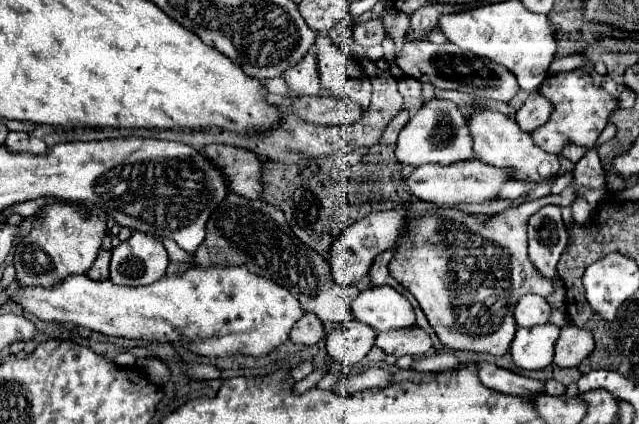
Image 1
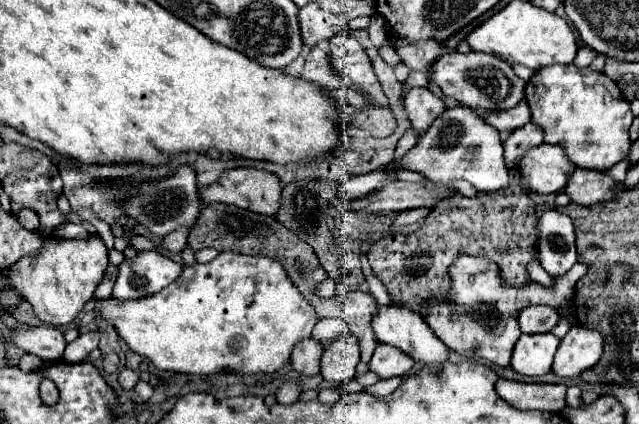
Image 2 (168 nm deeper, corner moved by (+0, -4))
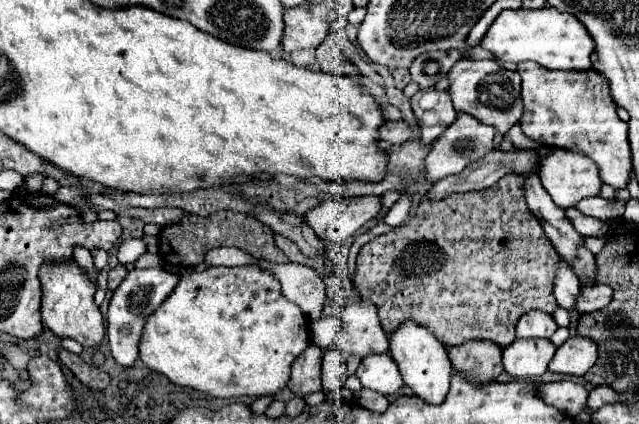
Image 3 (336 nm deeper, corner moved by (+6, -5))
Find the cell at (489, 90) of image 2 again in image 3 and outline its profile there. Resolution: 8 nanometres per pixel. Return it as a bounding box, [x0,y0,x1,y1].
[450,60,522,134]

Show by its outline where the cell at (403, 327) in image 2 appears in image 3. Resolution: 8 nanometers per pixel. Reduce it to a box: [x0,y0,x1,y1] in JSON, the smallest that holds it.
[390,322,452,404]

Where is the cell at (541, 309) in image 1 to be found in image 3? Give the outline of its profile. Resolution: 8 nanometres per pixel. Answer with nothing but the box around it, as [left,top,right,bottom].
[516,310,558,338]

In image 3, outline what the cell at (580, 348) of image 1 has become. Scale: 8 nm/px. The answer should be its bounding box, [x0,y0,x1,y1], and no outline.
[548,336,598,376]

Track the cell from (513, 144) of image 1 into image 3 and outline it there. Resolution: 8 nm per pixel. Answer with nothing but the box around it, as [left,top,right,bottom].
[540,150,604,210]

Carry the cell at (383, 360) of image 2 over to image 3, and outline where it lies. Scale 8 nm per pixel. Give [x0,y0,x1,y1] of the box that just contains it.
[356,354,404,396]

